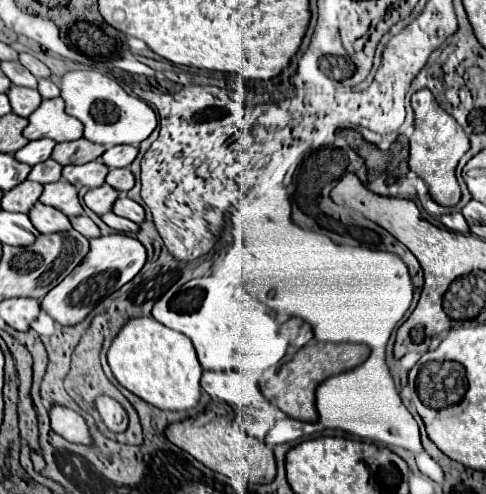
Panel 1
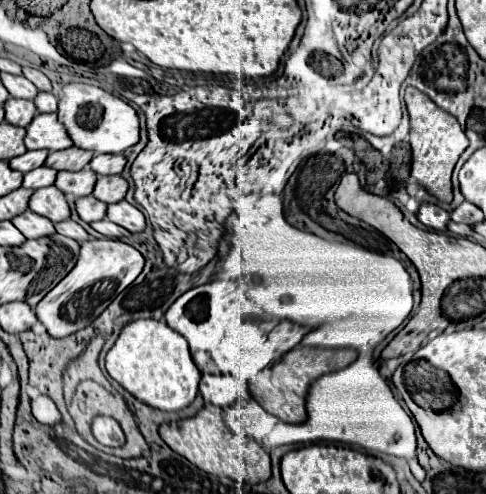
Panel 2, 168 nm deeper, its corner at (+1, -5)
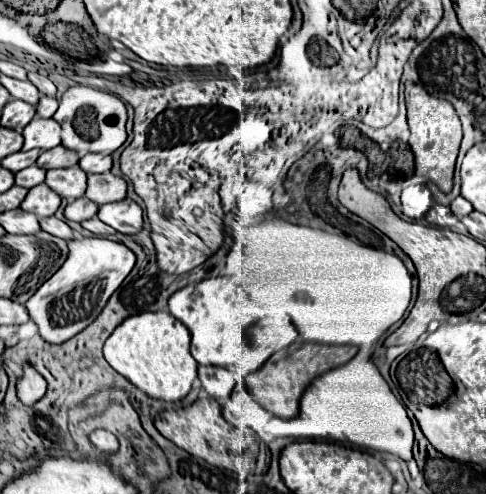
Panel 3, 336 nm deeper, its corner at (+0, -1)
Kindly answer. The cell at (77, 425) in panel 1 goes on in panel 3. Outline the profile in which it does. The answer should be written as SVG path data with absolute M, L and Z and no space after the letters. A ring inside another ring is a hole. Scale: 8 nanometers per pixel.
M25 366L23 378L17 382L17 396L25 406L33 406L33 402L39 402L47 392L47 382L45 378L33 370L31 366Z

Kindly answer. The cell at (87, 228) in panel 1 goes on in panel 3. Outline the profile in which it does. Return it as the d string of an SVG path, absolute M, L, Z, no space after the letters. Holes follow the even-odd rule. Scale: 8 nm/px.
M49 216L49 218L41 218L39 220L41 228L53 236L59 236L59 238L65 238L65 240L73 240L75 238L75 232L67 226L67 222L55 218L55 216Z

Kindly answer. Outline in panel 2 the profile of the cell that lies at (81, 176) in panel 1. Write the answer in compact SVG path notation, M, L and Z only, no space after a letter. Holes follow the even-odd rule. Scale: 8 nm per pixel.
M86 166L78 172L58 172L54 186L58 190L62 190L64 194L72 194L76 198L82 198L82 196L88 196L92 192L96 178L98 176L92 174L92 170L88 170L88 166Z

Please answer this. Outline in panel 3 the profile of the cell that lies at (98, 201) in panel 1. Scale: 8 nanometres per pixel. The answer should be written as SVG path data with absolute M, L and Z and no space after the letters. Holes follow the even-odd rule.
M81 196L65 206L65 218L75 220L75 222L83 222L83 220L93 218L97 214L97 210L99 210L99 206L95 202L89 202L89 198Z

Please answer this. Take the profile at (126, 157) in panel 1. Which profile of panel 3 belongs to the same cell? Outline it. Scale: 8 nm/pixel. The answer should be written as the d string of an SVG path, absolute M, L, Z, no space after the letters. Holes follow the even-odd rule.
M87 154L79 160L79 166L87 172L87 174L103 174L109 172L113 166L113 158L107 154Z

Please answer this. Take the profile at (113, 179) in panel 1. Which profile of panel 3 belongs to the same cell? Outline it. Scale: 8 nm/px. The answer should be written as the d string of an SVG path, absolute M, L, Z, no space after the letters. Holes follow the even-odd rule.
M111 172L89 174L89 186L85 196L99 206L117 202L127 196L127 182L121 176L113 176Z

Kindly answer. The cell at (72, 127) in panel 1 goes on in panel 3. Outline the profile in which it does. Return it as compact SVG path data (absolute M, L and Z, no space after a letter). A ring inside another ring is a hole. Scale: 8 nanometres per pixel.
M33 118L25 130L23 130L23 150L31 150L31 148L41 148L41 150L49 150L55 148L57 144L61 144L61 126L49 118Z

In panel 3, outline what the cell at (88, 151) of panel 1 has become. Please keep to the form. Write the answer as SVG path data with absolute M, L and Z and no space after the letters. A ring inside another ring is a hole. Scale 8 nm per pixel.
M55 146L51 150L41 152L37 166L51 170L51 168L69 168L69 166L75 166L77 162L79 162L79 154L75 150L69 150L65 146Z

